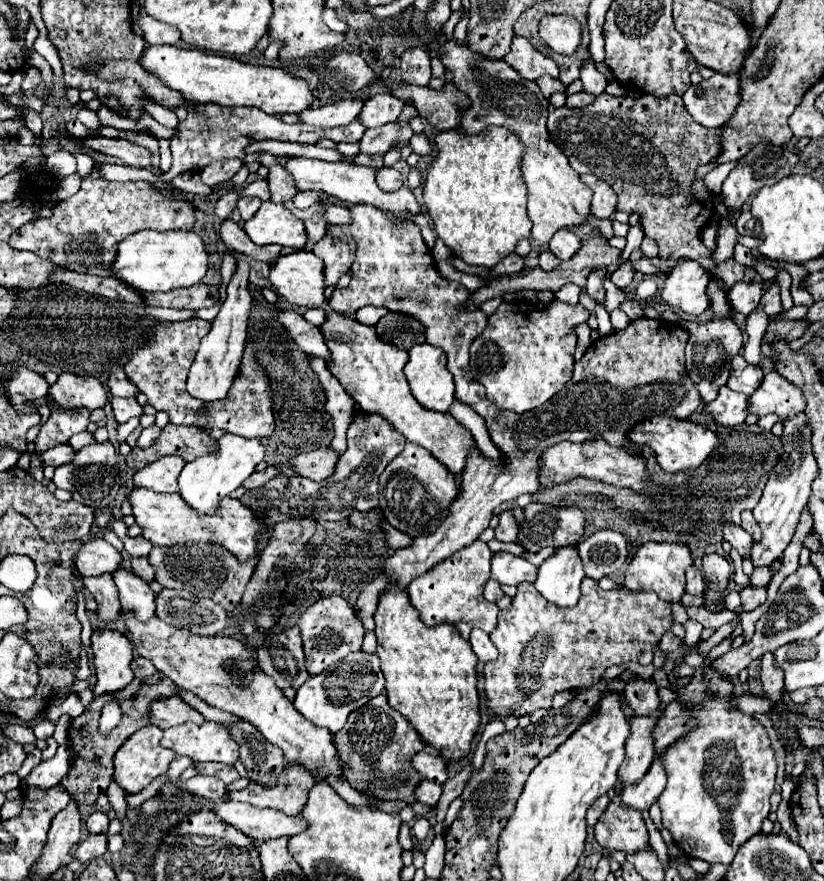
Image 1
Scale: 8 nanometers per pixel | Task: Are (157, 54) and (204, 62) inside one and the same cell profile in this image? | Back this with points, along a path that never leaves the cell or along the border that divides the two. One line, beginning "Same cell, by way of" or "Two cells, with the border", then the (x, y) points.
Same cell, by way of (160, 52)

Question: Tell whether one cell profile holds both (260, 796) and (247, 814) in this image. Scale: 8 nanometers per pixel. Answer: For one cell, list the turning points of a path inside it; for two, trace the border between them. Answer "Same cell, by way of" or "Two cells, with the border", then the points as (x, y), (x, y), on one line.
Two cells, with the border (227, 798), (235, 802), (246, 802), (256, 807), (277, 809), (291, 816), (301, 816)

